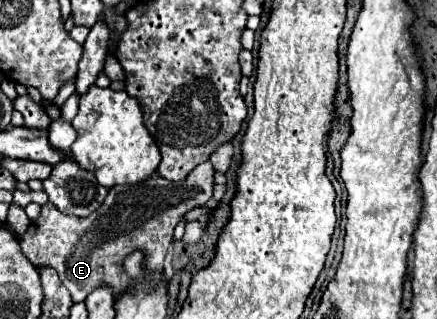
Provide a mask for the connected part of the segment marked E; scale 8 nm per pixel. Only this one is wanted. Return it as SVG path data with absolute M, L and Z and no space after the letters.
M206 161L200 163L180 185L164 181L156 173L140 185L116 185L106 195L104 205L86 219L64 215L52 203L46 203L42 205L40 217L28 225L26 233L20 235L18 241L34 267L56 269L74 303L86 301L88 293L100 285L112 287L114 299L118 299L130 283L130 275L124 273L124 259L132 251L144 253L144 277L154 281L160 279L174 227L190 209L212 201L214 173L214 165Z

